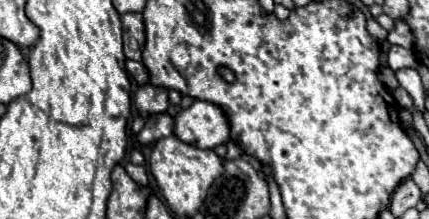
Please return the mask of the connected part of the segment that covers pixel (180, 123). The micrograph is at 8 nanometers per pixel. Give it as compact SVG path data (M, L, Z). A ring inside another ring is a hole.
M195 101L173 117L173 133L183 143L191 143L199 149L213 149L227 143L229 123L217 105Z

